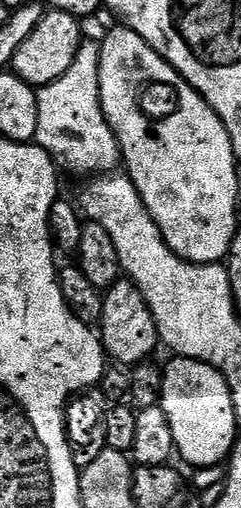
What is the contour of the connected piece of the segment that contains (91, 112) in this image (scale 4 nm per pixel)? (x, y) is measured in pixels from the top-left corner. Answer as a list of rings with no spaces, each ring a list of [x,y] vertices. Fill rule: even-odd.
[[[83,40],[76,52],[76,60],[72,60],[72,68],[60,76],[52,84],[41,87],[38,95],[38,115],[36,116],[36,132],[34,142],[50,153],[59,167],[71,170],[74,174],[85,176],[101,176],[117,171],[120,166],[118,137],[112,132],[108,120],[104,116],[102,97],[100,96],[100,56],[101,45],[97,41]]]

